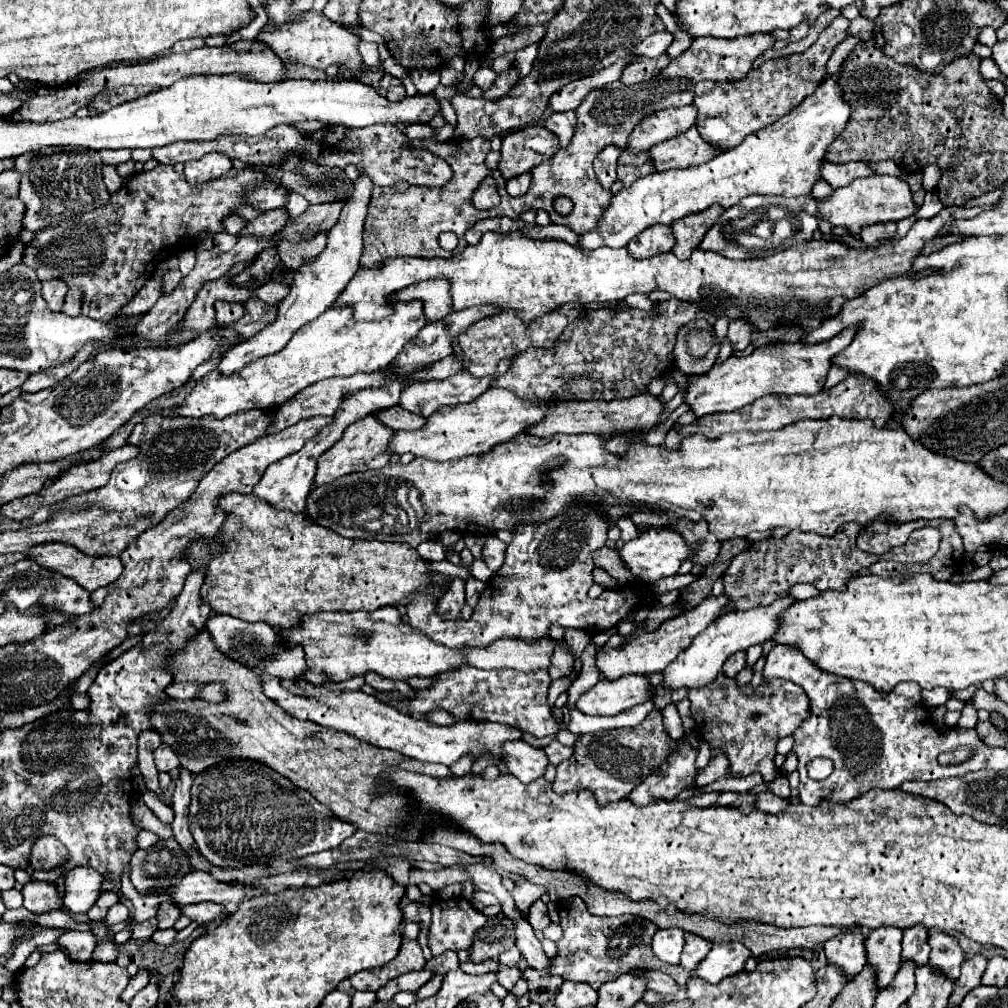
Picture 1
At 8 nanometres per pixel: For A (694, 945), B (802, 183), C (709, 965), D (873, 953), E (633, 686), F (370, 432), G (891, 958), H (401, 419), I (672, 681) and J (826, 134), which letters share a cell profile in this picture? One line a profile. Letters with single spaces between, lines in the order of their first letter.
A
B J
C
D G
E
F
H
I

